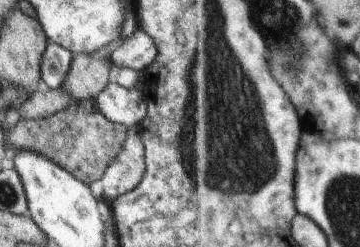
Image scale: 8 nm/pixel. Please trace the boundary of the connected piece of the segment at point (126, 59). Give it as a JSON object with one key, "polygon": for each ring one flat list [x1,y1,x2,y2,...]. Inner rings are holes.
{"polygon":[[138,27,128,38,111,45,110,51,106,55,109,57,109,62,113,65,112,70,114,74,121,67,142,72,155,59,156,53,155,42]]}

